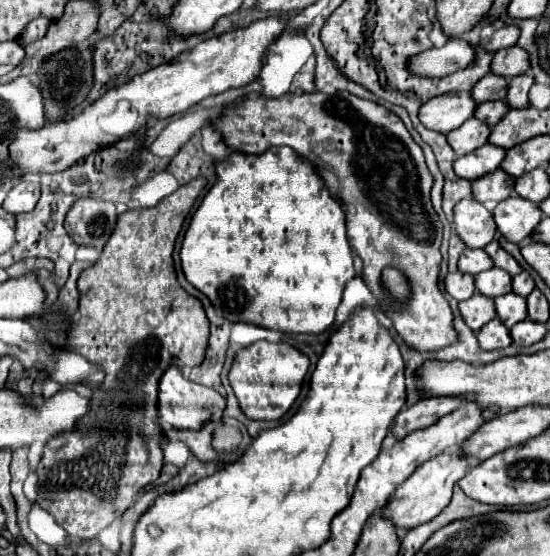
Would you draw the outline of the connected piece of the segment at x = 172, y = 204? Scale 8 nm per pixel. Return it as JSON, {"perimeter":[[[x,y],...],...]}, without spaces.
{"perimeter":[[[197,177],[185,185],[181,185],[173,195],[161,199],[161,203],[157,203],[157,207],[149,207],[145,211],[125,211],[117,217],[117,225],[115,225],[115,231],[113,235],[109,237],[103,253],[101,253],[101,259],[83,271],[83,275],[79,277],[79,291],[81,291],[81,299],[79,299],[79,313],[81,313],[81,319],[71,327],[69,331],[69,343],[71,343],[71,351],[77,351],[81,355],[85,355],[89,361],[93,363],[101,363],[103,371],[107,373],[105,375],[105,381],[91,389],[93,395],[91,395],[91,411],[85,419],[81,419],[77,423],[77,431],[75,433],[65,433],[65,435],[57,435],[55,439],[51,439],[47,445],[45,445],[45,453],[41,457],[41,463],[37,467],[37,477],[39,477],[39,497],[37,497],[37,503],[49,511],[55,521],[75,539],[93,539],[99,535],[101,529],[105,529],[115,517],[121,517],[133,503],[135,503],[135,497],[137,493],[159,479],[161,475],[161,467],[163,467],[163,453],[159,449],[159,441],[161,441],[161,427],[155,423],[157,419],[157,383],[159,383],[159,377],[163,375],[163,371],[169,367],[169,363],[175,363],[179,365],[181,369],[191,369],[195,365],[199,365],[203,359],[205,359],[205,343],[209,343],[209,319],[201,307],[201,303],[189,295],[179,283],[177,283],[177,275],[175,275],[175,267],[173,267],[173,245],[175,245],[175,239],[183,227],[183,221],[189,213],[189,209],[193,207],[195,199],[199,197],[201,189],[207,185],[207,179],[205,177]]]}

